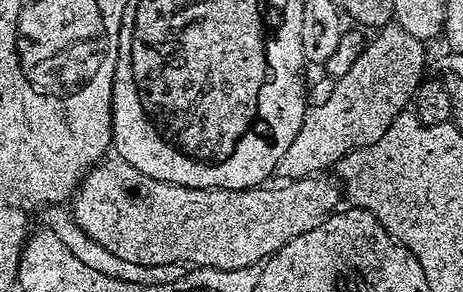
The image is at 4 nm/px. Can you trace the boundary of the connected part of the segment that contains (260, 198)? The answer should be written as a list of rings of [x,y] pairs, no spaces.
[[[105,159],[99,165],[95,165],[85,177],[80,180],[79,186],[71,198],[70,210],[73,220],[78,227],[94,239],[94,243],[100,243],[102,247],[112,252],[114,255],[126,259],[129,263],[138,264],[180,264],[188,267],[203,267],[205,269],[237,269],[238,267],[250,267],[251,265],[260,265],[265,259],[278,252],[290,239],[298,235],[306,235],[306,231],[314,231],[314,227],[331,217],[337,212],[338,206],[342,201],[342,189],[335,180],[327,181],[327,176],[317,175],[314,177],[303,177],[297,181],[288,181],[280,183],[277,189],[268,189],[269,187],[257,187],[255,189],[195,189],[194,187],[182,187],[174,183],[152,179],[150,175],[142,175],[138,167],[130,167],[130,163],[119,159]]]

